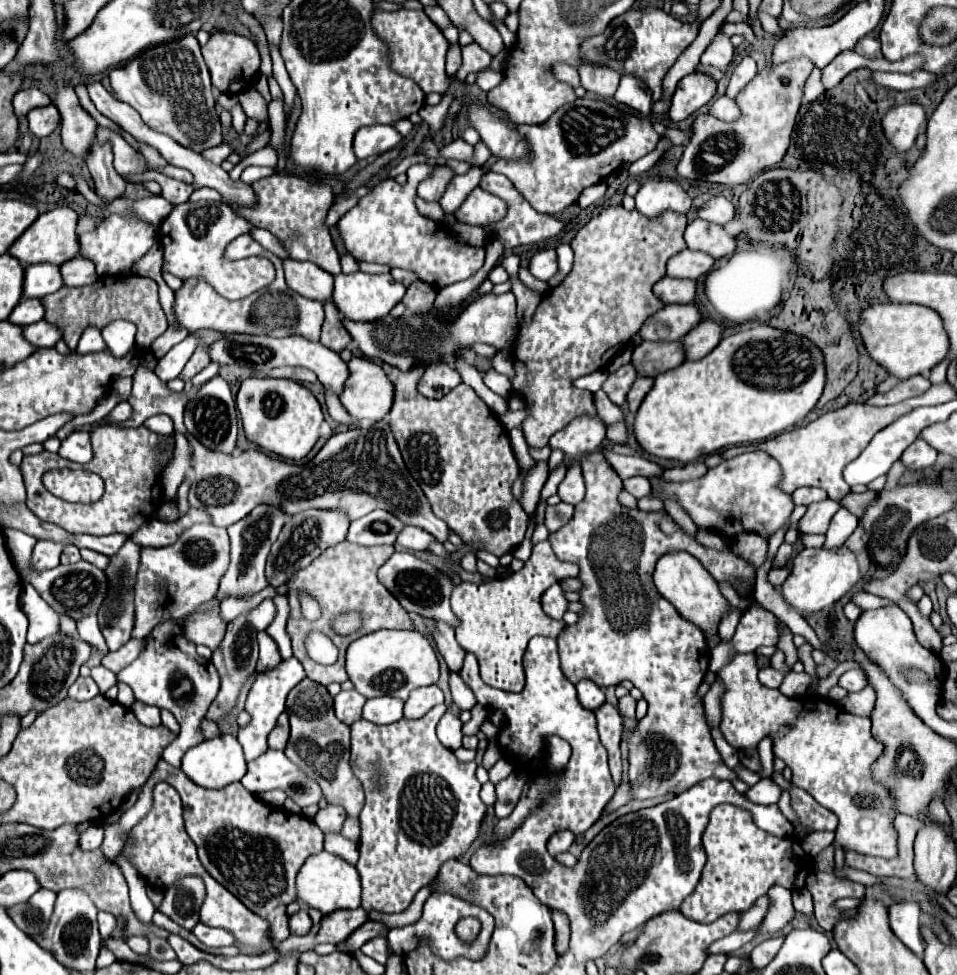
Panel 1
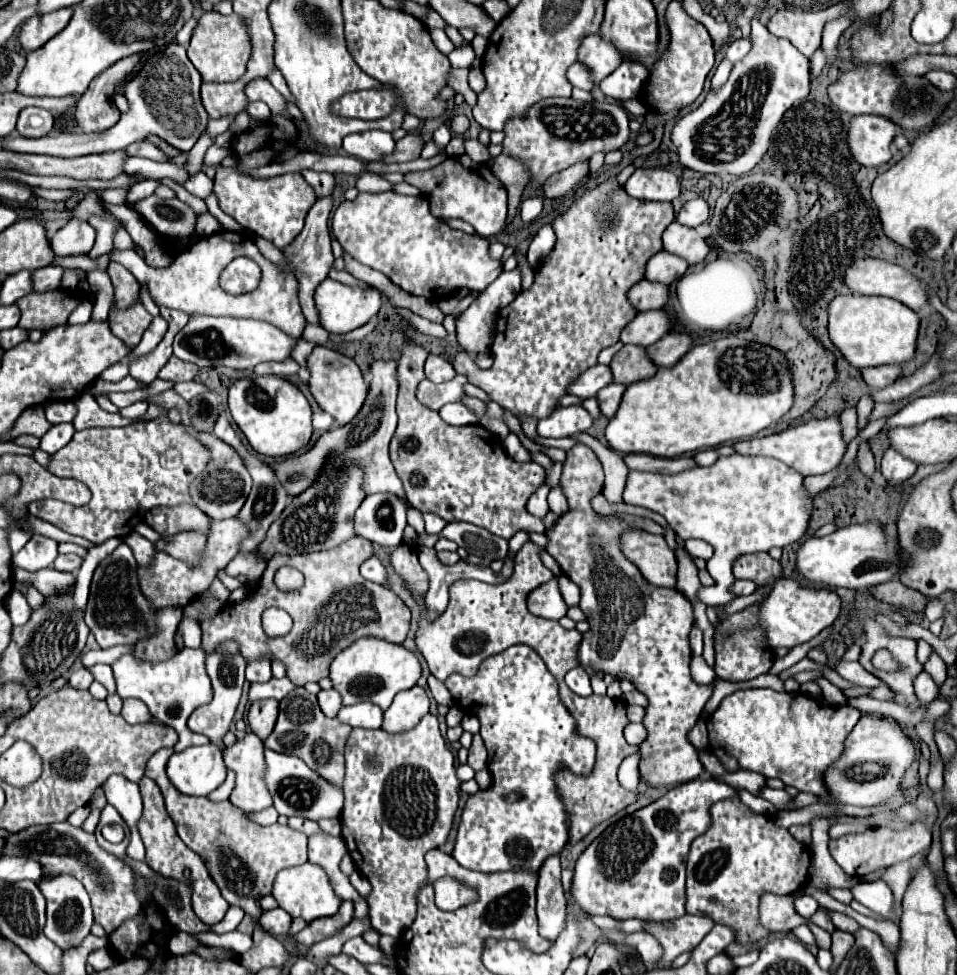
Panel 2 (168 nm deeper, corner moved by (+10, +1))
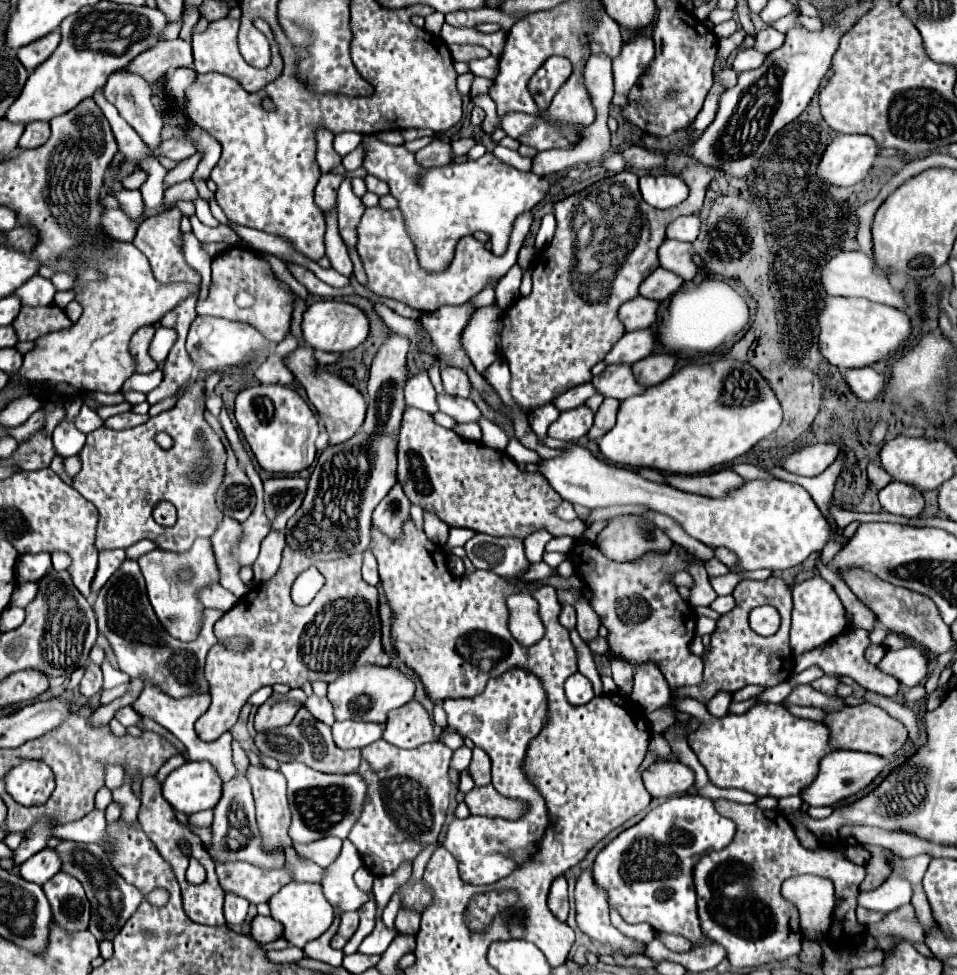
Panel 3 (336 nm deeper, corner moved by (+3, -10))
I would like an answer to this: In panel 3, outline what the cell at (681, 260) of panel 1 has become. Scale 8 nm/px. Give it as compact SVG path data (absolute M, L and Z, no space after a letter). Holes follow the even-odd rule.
M656 268L640 286L640 294L646 296L646 298L652 298L652 300L666 300L670 298L672 294L676 294L680 290L680 286L684 284L684 280L680 276L676 276L674 272L670 270L664 270L664 268Z

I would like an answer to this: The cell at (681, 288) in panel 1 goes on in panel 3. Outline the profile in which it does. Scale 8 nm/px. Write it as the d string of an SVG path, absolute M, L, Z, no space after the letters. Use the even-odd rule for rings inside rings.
M636 296L630 302L620 306L620 320L626 324L626 330L640 330L640 328L650 328L656 322L656 312L658 312L658 302Z

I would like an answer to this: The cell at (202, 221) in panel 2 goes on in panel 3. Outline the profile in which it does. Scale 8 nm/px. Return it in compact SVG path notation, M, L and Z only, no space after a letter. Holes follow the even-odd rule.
M198 196L198 198L194 200L194 206L196 206L196 216L198 216L198 220L200 220L204 226L210 226L210 228L218 228L218 226L220 226L220 222L212 216L208 202L206 202L202 196Z

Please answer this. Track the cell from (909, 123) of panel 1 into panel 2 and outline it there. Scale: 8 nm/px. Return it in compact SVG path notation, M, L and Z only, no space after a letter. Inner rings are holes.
M857 115L857 117L853 117L849 121L849 133L847 133L851 157L863 167L879 167L879 165L887 163L893 155L891 153L891 143L893 143L895 131L897 131L897 125L893 125L885 117L875 117L875 115Z

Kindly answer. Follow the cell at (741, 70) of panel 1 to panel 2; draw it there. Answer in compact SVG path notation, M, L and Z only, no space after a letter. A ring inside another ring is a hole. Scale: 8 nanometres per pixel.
M735 39L729 47L727 47L727 59L731 61L731 63L737 63L737 59L741 61L745 55L747 55L747 51L751 49L751 41L749 39Z

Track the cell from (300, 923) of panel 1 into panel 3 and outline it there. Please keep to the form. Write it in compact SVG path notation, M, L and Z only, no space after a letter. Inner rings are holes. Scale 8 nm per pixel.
M256 916L252 920L252 936L256 942L260 944L268 944L268 942L274 942L278 938L284 936L284 928L278 920L274 918L268 918L268 916Z

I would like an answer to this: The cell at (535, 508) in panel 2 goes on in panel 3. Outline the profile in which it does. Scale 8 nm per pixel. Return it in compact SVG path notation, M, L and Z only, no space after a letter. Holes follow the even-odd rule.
M538 530L536 534L530 534L524 540L524 552L528 562L540 562L542 554L544 554L544 546L552 540L552 536L548 536L544 530Z

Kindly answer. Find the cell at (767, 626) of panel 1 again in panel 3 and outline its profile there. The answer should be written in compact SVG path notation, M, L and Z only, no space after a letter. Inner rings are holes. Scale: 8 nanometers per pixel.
M814 576L810 580L804 580L792 588L792 628L790 628L790 648L792 654L800 656L804 652L810 652L832 638L836 638L846 628L846 612L844 606L834 592L834 588L820 576Z

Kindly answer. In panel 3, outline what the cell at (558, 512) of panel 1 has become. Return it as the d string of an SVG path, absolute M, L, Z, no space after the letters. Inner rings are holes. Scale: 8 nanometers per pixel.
M406 408L402 417L402 430L398 442L398 482L404 488L408 500L426 512L436 514L442 522L456 528L470 528L474 532L484 532L498 538L518 538L524 540L528 534L538 528L546 528L552 536L572 536L580 538L586 530L582 520L562 522L554 516L554 508L562 502L562 498L554 492L548 480L542 474L526 474L520 472L514 460L500 450L488 448L482 442L462 440L454 430L442 428L434 422L434 418L418 408Z

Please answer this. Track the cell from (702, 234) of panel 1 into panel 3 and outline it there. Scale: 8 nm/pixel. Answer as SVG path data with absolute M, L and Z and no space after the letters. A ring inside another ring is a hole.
M664 240L658 250L660 266L670 272L676 272L684 280L694 280L694 276L698 274L698 266L694 264L692 256L692 244L680 240Z

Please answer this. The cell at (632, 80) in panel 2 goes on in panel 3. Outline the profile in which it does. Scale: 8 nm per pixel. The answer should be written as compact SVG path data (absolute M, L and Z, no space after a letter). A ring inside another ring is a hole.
M644 36L628 40L616 60L612 60L614 70L614 92L628 94L630 88L640 80L654 60L654 42Z

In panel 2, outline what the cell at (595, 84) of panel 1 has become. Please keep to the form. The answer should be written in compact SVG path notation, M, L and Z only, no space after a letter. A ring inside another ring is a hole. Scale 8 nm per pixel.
M593 33L583 39L579 49L579 61L591 69L595 85L599 85L601 79L605 79L609 73L613 73L613 69L617 69L623 57L615 45L601 37L601 33Z

